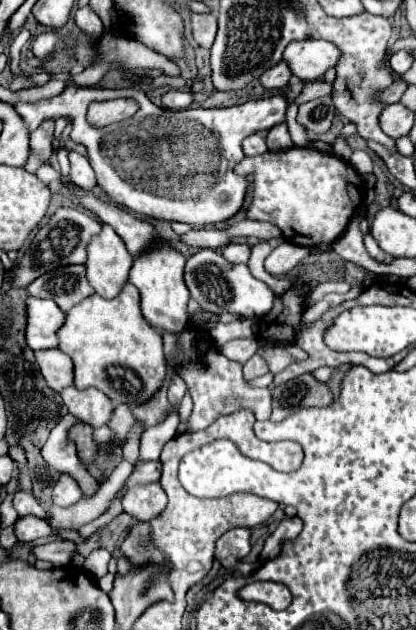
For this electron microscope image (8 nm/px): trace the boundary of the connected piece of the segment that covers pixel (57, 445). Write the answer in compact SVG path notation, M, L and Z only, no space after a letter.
M73 414L63 416L57 422L57 426L51 430L49 440L45 442L41 454L53 468L57 468L59 472L71 474L79 482L79 488L83 490L83 494L91 496L97 492L97 480L85 470L83 462L79 462L79 452L75 450L75 444L69 442L67 438L67 430L71 430L75 422L81 422L81 420L77 420Z

